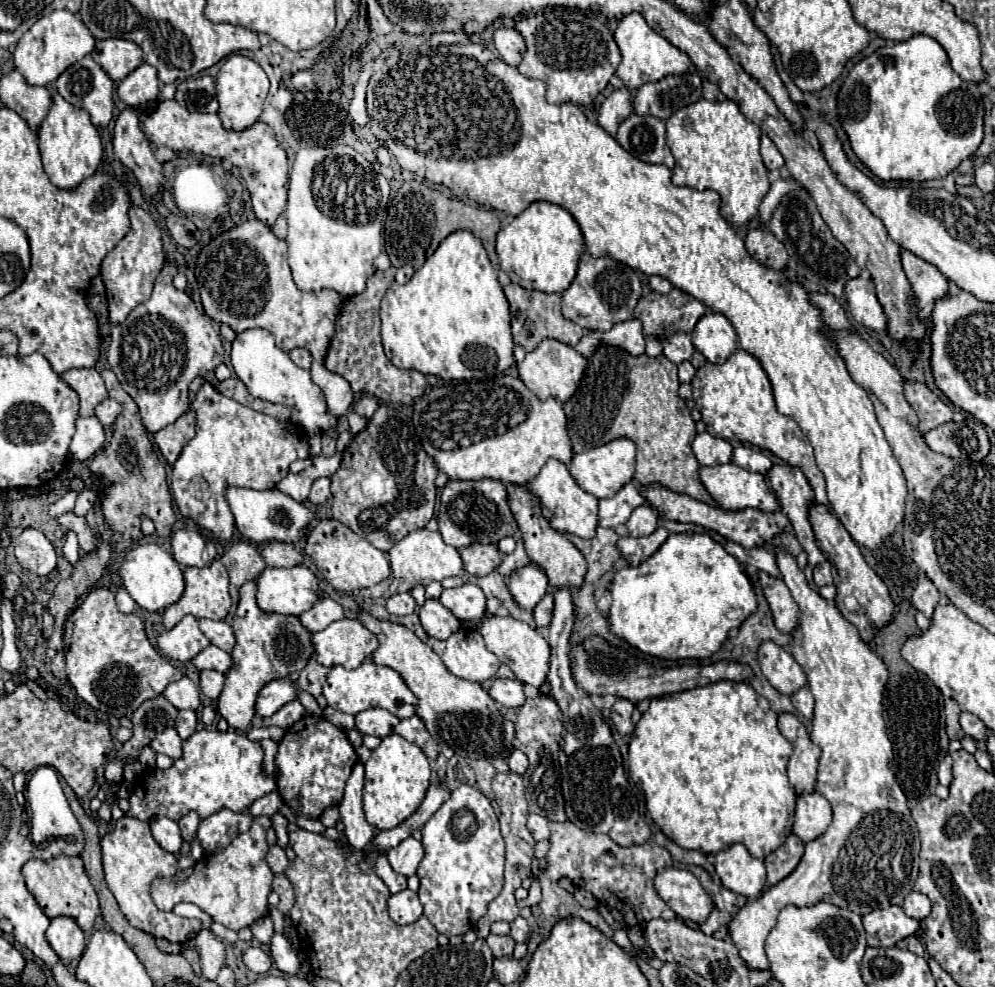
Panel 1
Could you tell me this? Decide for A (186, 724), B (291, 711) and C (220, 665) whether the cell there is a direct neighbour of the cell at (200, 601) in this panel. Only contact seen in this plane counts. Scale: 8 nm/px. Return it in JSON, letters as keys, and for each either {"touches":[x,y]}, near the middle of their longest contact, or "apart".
{"A":"apart","B":"apart","C":"apart"}

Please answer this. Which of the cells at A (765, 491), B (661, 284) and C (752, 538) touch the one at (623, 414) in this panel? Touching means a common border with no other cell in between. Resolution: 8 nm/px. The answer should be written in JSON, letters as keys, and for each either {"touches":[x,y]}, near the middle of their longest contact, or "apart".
{"A":{"touches":[706,489]},"B":"apart","C":{"touches":[680,493]}}

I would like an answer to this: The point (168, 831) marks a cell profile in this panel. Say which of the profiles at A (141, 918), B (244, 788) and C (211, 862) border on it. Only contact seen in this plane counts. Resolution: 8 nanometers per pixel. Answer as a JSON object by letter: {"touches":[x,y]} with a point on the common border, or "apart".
{"A":{"touches":[156,840]},"B":{"touches":[164,816]},"C":"apart"}

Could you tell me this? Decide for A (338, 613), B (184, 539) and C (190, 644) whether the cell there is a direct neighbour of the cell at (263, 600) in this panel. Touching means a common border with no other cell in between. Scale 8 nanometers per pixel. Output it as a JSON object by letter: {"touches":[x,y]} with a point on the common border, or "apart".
{"A":{"touches":[309,608]},"B":"apart","C":"apart"}

